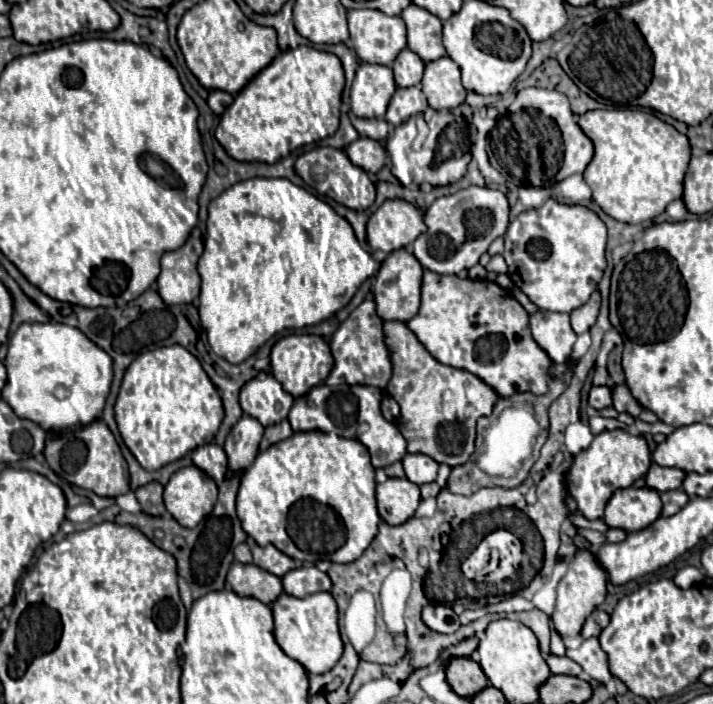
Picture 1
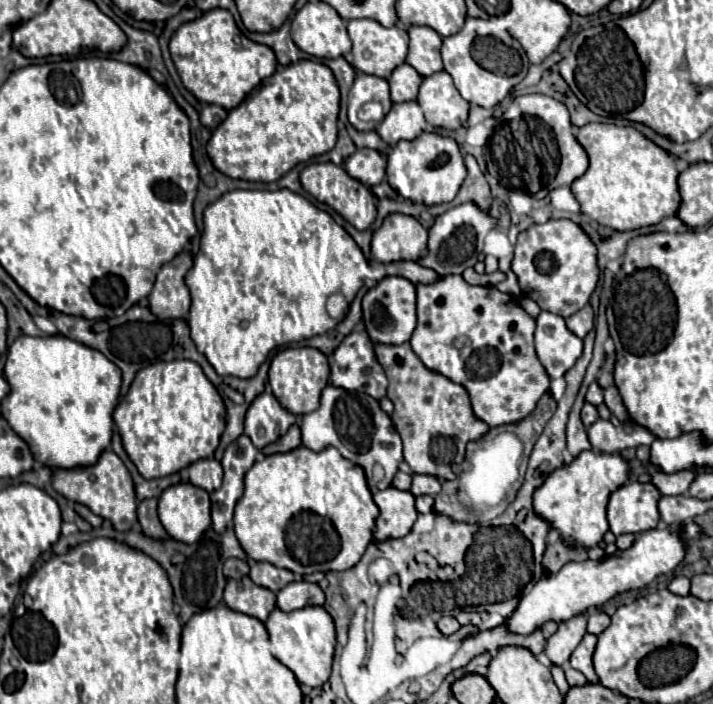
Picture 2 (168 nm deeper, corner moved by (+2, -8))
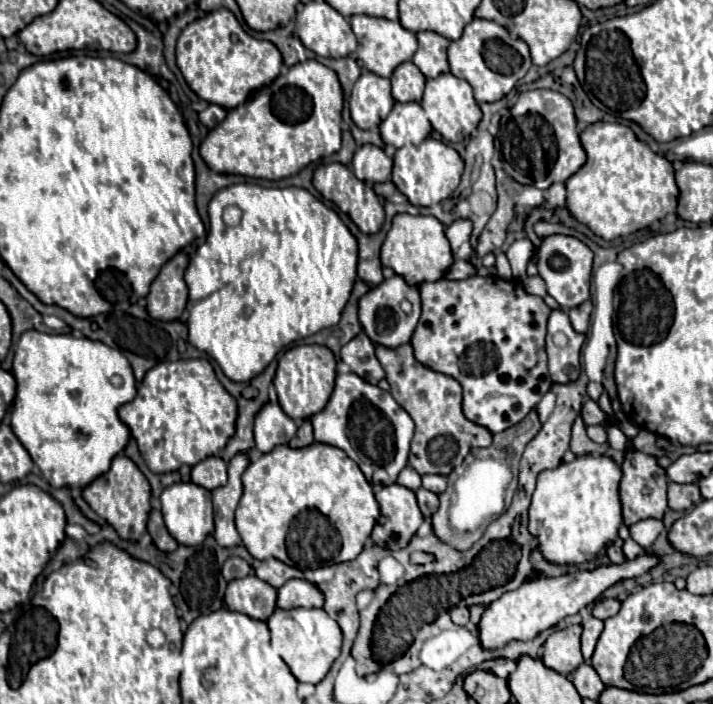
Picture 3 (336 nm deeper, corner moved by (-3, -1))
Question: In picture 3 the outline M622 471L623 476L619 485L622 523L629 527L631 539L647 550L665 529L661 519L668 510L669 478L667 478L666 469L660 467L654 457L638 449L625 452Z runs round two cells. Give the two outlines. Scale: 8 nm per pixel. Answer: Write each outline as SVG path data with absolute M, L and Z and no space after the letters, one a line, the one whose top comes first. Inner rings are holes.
M638 449L625 452L622 463L623 476L619 485L619 497L622 508L622 523L630 527L642 519L662 519L668 510L668 482L666 469L658 465L657 460Z
M642 519L642 521L637 521L629 527L630 537L635 543L647 550L665 529L663 524L661 519Z

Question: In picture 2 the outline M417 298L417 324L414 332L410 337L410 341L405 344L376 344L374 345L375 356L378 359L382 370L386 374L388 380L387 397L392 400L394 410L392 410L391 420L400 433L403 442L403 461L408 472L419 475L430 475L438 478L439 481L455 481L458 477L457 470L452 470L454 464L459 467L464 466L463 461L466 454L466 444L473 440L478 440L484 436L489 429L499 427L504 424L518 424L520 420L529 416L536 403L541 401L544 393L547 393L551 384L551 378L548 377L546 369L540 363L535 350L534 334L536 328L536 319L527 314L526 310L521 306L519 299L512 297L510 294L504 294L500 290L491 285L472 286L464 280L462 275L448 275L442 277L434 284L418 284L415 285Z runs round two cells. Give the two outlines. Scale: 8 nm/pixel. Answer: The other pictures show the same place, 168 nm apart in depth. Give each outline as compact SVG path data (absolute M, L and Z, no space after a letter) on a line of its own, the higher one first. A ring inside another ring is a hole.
M448 275L434 284L415 285L417 298L417 324L410 337L410 347L422 364L464 386L469 396L472 412L489 429L504 424L518 424L529 416L536 403L541 401L551 384L546 369L535 350L536 319L527 314L519 299L504 294L491 285L472 286L462 275Z
M410 343L392 345L376 344L374 345L375 356L378 359L382 370L388 380L387 397L392 400L394 410L392 410L391 420L400 433L403 442L403 461L408 472L419 475L430 475L438 478L439 481L455 481L458 477L457 470L452 470L454 464L459 467L464 466L463 461L466 454L466 444L473 440L478 440L489 431L489 426L482 420L478 420L472 412L469 396L464 386L456 384L442 376L438 372L428 370L422 364L420 358L414 354Z

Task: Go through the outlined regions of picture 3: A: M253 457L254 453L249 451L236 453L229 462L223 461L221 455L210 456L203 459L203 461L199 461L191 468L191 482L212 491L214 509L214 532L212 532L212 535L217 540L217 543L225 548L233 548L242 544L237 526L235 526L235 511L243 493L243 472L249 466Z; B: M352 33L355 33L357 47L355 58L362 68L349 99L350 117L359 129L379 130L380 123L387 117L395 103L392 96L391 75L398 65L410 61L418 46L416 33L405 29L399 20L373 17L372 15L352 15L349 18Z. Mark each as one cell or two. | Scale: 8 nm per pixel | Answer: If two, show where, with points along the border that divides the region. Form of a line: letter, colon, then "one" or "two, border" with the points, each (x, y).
A: two, border (228, 462), (226, 482), (215, 488), (212, 492)
B: two, border (362, 68), (365, 67), (377, 75), (389, 78)

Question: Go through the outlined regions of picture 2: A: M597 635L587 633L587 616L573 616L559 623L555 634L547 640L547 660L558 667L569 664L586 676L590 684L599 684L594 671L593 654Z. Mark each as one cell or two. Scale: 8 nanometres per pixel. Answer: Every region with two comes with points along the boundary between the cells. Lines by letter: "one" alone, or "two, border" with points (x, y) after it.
A: two, border (586, 632), (569, 655), (568, 663)

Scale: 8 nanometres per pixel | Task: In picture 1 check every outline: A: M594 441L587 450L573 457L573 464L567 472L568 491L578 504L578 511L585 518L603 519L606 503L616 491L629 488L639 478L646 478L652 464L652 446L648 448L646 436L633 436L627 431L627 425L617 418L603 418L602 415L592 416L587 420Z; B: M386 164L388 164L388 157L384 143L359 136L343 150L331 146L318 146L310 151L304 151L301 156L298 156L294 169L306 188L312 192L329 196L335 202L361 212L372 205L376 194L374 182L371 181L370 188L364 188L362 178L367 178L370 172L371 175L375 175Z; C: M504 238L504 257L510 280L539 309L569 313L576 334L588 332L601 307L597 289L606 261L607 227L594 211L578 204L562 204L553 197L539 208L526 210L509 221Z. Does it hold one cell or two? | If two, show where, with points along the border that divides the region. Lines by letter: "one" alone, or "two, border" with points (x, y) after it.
A: two, border (626, 429), (604, 430), (594, 435)
B: two, border (342, 151), (354, 164), (367, 174)
C: two, border (596, 288), (582, 305), (568, 312)

